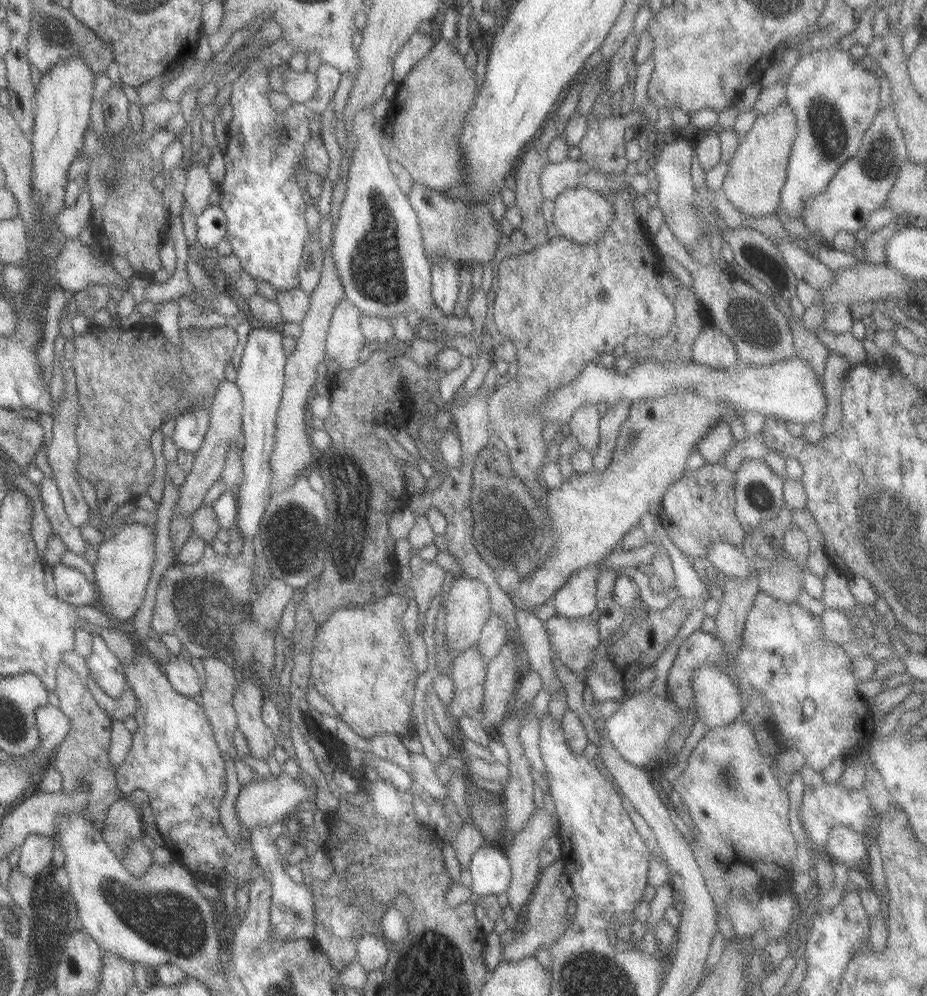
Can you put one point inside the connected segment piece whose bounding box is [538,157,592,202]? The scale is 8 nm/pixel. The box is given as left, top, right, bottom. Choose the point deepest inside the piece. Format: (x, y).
(555, 177)

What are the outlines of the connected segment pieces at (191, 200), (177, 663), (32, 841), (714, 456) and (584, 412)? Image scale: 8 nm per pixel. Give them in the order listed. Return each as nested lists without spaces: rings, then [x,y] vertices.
[[[205,162],[191,164],[185,171],[185,186],[179,197],[184,199],[185,210],[189,210],[195,219],[205,208],[208,208],[207,198],[214,182],[207,174]]]
[[[181,656],[169,657],[161,669],[173,691],[200,702],[200,679],[189,661]]]
[[[31,834],[19,846],[16,868],[21,875],[35,877],[48,866],[53,852],[53,838]]]
[[[717,420],[711,430],[695,444],[695,452],[699,452],[704,463],[709,465],[722,465],[725,462],[725,455],[734,447],[731,439],[729,422]]]
[[[581,405],[577,411],[573,411],[567,425],[570,436],[575,439],[579,448],[591,453],[597,449],[599,420],[599,412],[595,405]]]

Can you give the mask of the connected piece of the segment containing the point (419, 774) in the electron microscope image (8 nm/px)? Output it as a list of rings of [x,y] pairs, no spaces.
[[[410,754],[410,776],[414,788],[426,793],[428,797],[439,802],[448,797],[446,786],[439,781],[434,773],[434,766],[427,761],[423,754]]]

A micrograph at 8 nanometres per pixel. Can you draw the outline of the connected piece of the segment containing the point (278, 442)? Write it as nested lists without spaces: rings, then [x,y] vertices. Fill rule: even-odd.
[[[329,247],[324,252],[320,277],[308,297],[309,306],[299,323],[300,333],[293,351],[286,355],[284,364],[283,388],[276,412],[273,448],[271,454],[269,454],[269,469],[271,469],[269,498],[272,498],[274,492],[289,489],[295,483],[295,479],[306,477],[306,474],[316,467],[316,457],[313,455],[311,446],[309,446],[309,440],[307,440],[307,434],[310,432],[307,424],[305,424],[305,411],[308,406],[307,398],[311,396],[313,382],[318,376],[316,373],[317,364],[321,360],[325,360],[323,358],[325,356],[324,340],[326,339],[332,310],[344,298],[343,287],[335,270]]]

